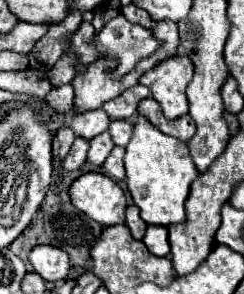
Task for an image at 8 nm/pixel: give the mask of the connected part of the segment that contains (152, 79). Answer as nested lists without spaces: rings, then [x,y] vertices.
[[[172,56],[156,64],[152,70],[144,72],[140,84],[152,90],[154,100],[162,106],[168,120],[188,114],[186,88],[192,80],[194,64],[188,56]]]

